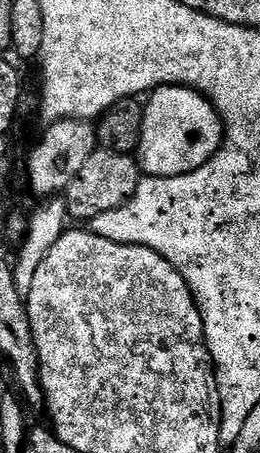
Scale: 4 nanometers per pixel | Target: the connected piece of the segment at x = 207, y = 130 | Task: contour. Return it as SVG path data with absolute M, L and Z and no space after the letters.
M159 86L146 99L143 112L143 142L137 151L141 166L153 178L180 178L208 165L225 141L225 118L215 102L190 86Z

